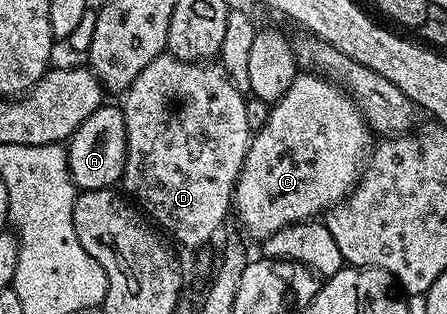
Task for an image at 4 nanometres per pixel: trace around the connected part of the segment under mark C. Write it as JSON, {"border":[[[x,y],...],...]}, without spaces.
{"border":[[[299,72],[292,87],[284,91],[279,101],[271,104],[264,127],[251,136],[232,198],[233,212],[238,212],[243,231],[255,233],[258,239],[265,239],[280,231],[280,227],[317,218],[323,211],[338,204],[358,184],[372,148],[370,137],[370,126],[345,89],[317,72]]]}

